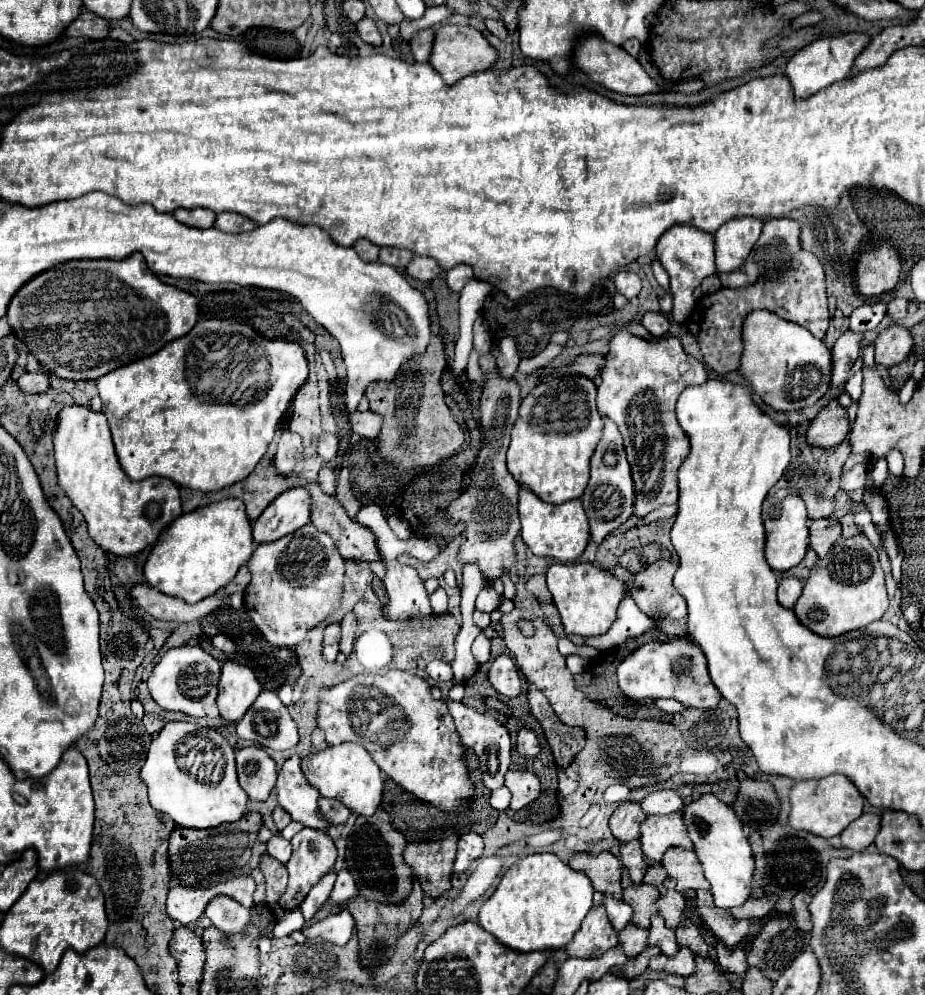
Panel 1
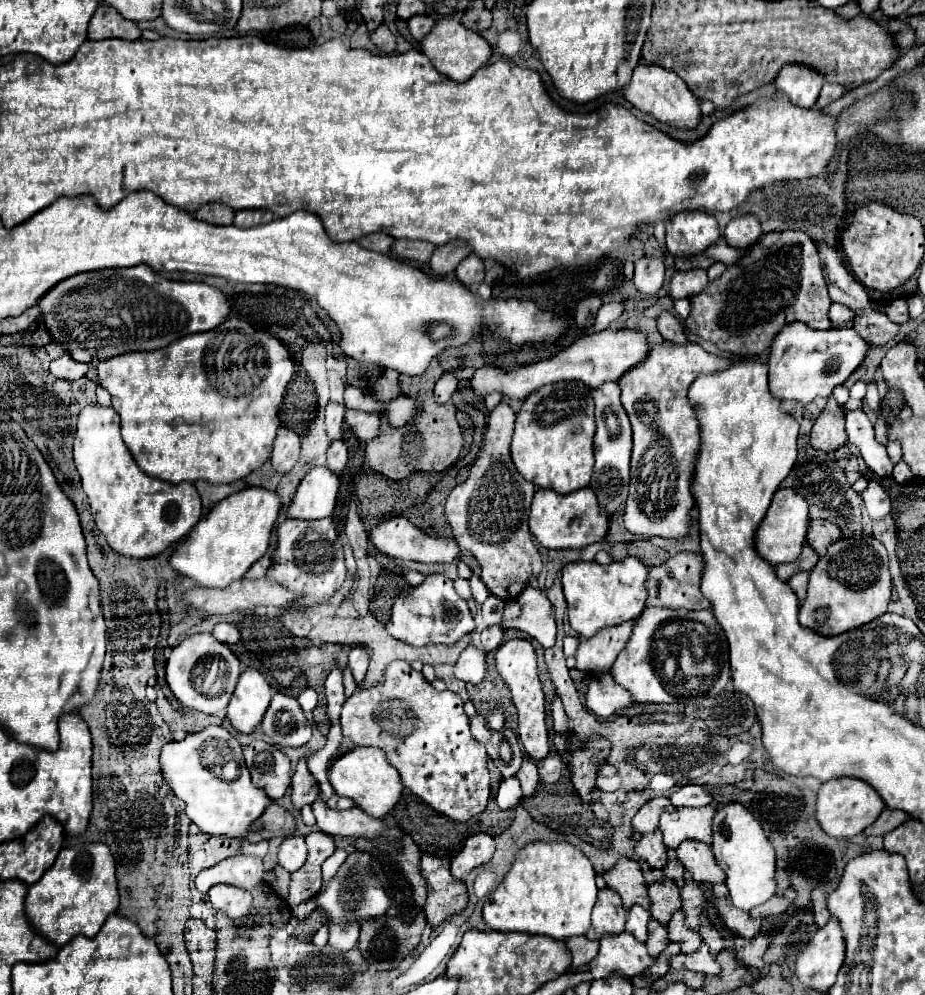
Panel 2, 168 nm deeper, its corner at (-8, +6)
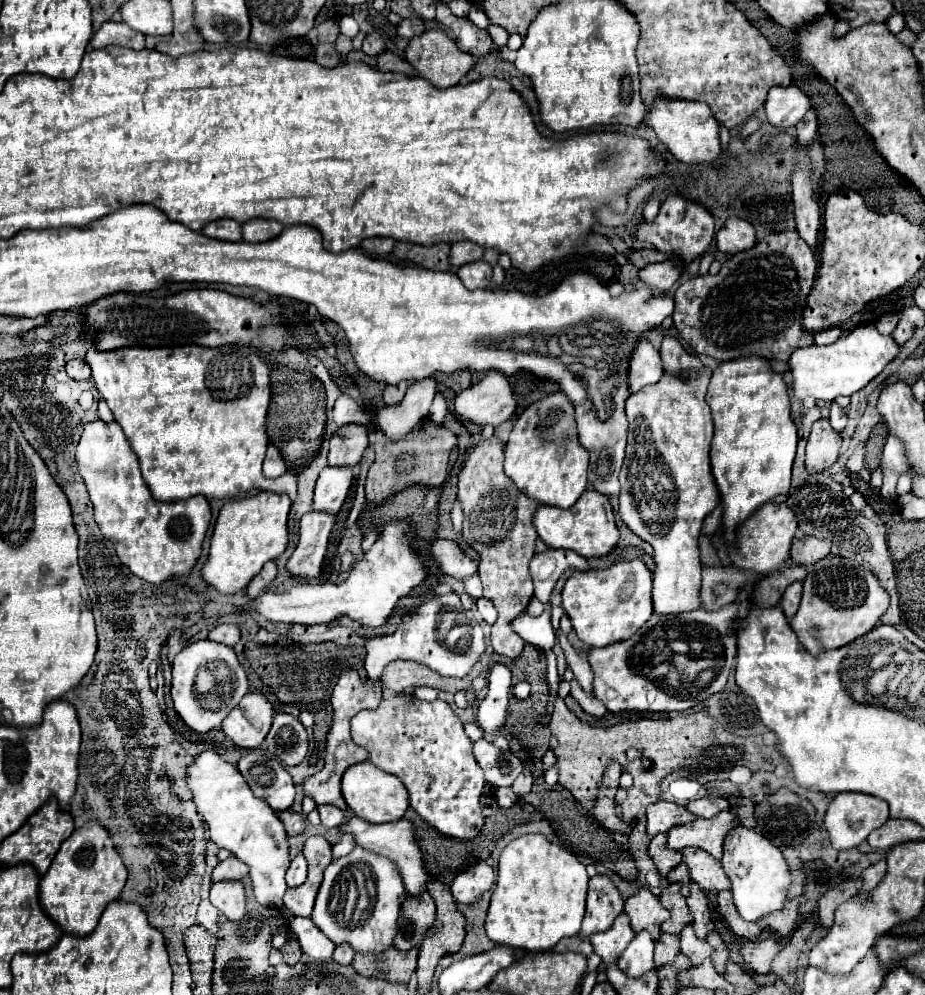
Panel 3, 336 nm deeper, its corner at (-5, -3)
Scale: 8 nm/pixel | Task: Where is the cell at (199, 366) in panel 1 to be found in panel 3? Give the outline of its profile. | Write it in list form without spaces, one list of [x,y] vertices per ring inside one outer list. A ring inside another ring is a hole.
[[[86,343],[86,361],[92,369],[92,381],[102,399],[114,413],[116,423],[136,453],[142,477],[154,499],[176,501],[194,495],[208,499],[236,497],[240,493],[260,489],[285,493],[292,501],[297,498],[297,481],[291,473],[281,478],[264,479],[262,461],[268,447],[266,413],[270,407],[270,365],[254,347],[232,343],[222,347],[122,347],[114,351],[96,351],[94,343]]]

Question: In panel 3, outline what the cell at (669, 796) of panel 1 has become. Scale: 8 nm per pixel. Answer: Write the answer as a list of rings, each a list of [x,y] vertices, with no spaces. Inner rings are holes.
[[[716,795],[694,799],[686,805],[686,809],[690,813],[694,813],[696,817],[712,817],[712,815],[716,815],[716,813],[728,809],[728,807],[730,807],[730,803],[724,797],[716,797]]]

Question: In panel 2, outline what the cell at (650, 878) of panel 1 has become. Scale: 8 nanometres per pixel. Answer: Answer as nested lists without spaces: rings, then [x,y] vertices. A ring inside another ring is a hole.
[[[669,850],[669,860],[667,860],[665,868],[663,868],[663,874],[669,876],[671,880],[675,880],[679,886],[683,886],[683,872],[685,872],[685,868],[681,866],[675,850]]]

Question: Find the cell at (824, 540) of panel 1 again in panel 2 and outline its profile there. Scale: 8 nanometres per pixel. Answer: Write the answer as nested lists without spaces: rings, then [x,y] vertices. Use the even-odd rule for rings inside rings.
[[[811,520],[809,530],[807,530],[807,544],[819,554],[823,556],[827,552],[827,548],[837,542],[841,538],[841,530],[827,522],[827,520]]]

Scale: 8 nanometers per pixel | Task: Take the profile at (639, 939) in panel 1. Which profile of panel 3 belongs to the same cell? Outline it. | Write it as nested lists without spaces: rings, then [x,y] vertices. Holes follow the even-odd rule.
[[[662,933],[660,939],[656,941],[656,951],[654,951],[654,965],[662,967],[666,963],[670,963],[676,953],[680,951],[680,943],[678,943],[678,935],[666,935]]]

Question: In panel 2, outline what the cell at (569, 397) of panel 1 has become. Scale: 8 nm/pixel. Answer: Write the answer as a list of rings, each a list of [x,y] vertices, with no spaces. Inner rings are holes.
[[[557,382],[529,394],[517,414],[511,440],[511,460],[519,474],[537,488],[551,488],[557,494],[571,494],[585,488],[593,472],[595,416],[591,388],[583,382]]]

